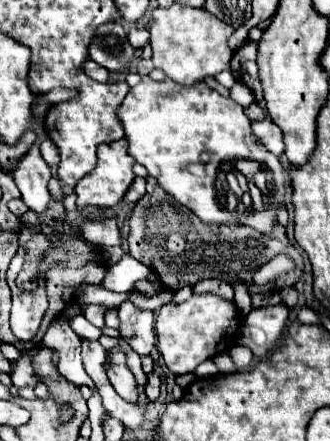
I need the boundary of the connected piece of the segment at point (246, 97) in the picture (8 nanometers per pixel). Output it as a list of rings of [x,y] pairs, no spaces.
[[[236,82],[232,88],[230,88],[230,98],[240,104],[240,106],[250,106],[254,102],[254,92],[250,92],[250,88],[246,88],[242,82]]]

